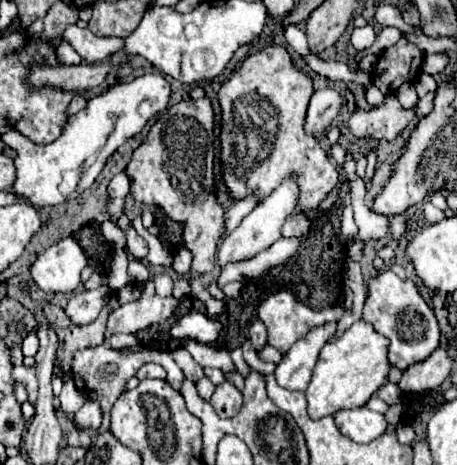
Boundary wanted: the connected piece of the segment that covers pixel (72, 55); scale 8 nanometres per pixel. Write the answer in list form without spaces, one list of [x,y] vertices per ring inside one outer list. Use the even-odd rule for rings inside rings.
[[[62,40],[62,42],[58,44],[56,52],[58,52],[58,56],[60,56],[62,62],[68,62],[68,64],[80,64],[80,62],[82,62],[80,54],[74,50],[74,46],[72,46],[68,40]]]

